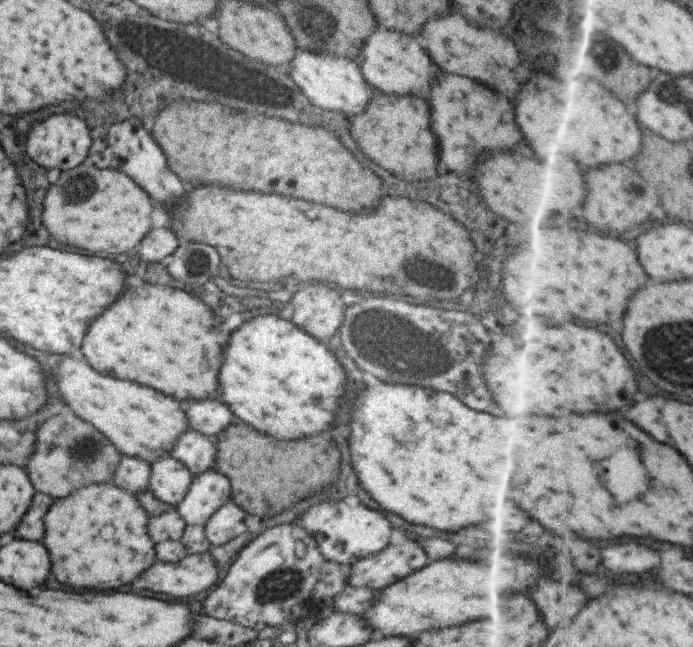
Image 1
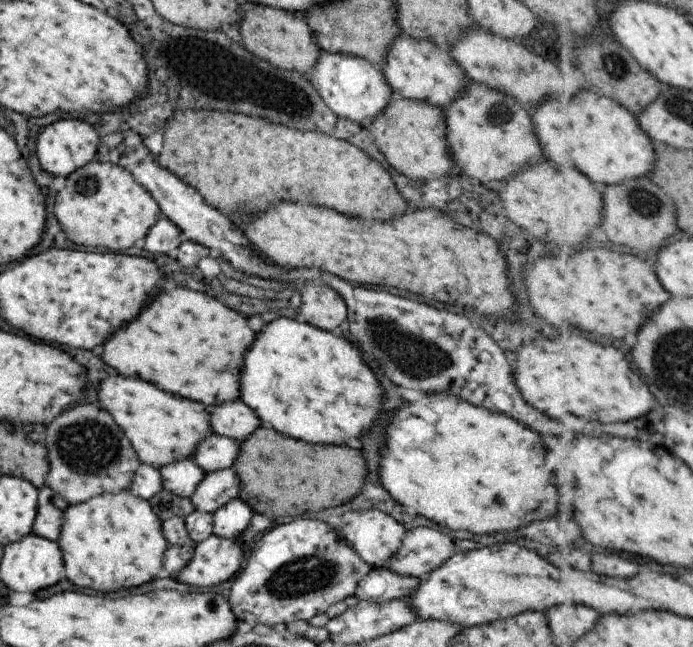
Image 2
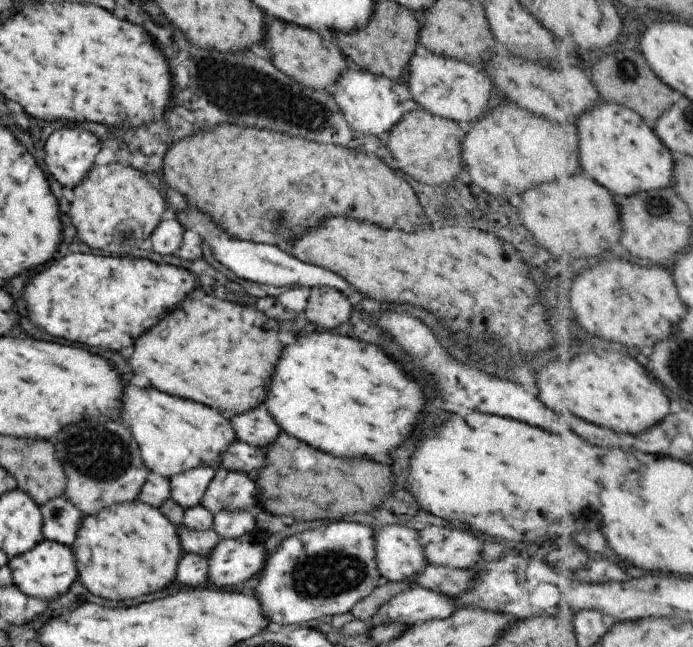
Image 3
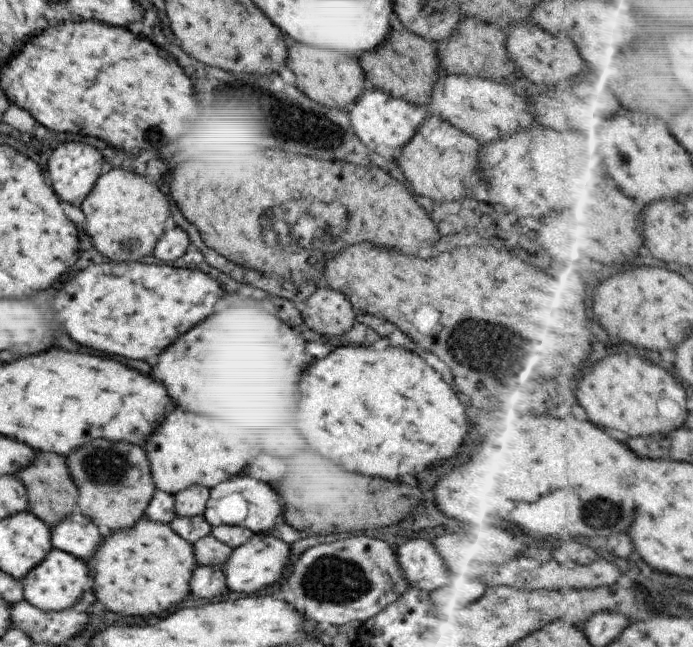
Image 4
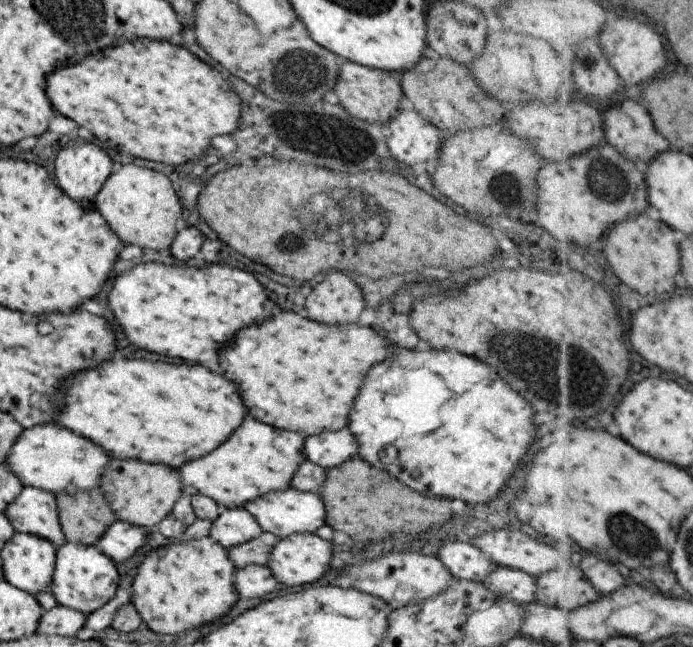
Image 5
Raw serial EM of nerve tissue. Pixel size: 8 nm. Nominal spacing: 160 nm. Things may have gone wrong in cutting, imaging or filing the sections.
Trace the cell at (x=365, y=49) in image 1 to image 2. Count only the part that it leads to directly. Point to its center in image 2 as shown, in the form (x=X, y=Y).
(x=415, y=70)

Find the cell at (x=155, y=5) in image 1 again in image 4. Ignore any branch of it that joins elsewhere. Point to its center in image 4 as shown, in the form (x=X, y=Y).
(x=213, y=18)

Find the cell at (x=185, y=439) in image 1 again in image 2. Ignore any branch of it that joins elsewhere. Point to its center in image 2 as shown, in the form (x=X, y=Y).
(x=217, y=452)

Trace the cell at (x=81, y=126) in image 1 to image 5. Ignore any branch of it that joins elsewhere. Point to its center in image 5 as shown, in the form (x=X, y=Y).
(x=81, y=170)

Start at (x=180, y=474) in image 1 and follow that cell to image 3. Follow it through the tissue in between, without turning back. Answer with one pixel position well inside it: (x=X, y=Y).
(x=187, y=489)

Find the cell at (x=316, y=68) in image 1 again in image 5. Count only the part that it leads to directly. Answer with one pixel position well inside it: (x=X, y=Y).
(x=413, y=141)

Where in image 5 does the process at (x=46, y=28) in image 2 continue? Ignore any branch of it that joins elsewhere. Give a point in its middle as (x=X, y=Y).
(x=151, y=99)

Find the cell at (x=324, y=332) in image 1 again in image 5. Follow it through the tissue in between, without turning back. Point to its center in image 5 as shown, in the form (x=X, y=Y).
(x=337, y=300)

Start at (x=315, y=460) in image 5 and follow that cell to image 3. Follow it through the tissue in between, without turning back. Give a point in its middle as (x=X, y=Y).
(x=256, y=429)

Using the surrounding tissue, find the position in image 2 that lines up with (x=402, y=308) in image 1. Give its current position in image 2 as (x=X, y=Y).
(x=403, y=302)

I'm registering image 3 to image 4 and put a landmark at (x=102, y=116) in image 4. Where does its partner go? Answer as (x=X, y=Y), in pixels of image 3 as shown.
(x=104, y=109)

